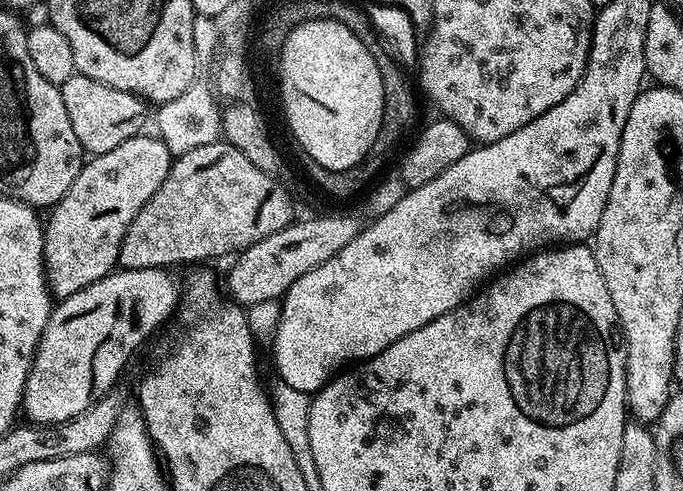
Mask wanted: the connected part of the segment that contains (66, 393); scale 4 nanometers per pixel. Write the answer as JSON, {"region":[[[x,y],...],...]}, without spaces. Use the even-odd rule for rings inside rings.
{"region":[[[120,268],[119,270],[113,270],[108,275],[98,278],[98,282],[90,282],[90,286],[86,286],[82,290],[78,290],[78,294],[70,294],[63,297],[53,307],[50,318],[46,322],[46,326],[42,330],[42,338],[38,342],[36,347],[36,357],[32,360],[32,369],[30,374],[26,378],[26,386],[24,387],[24,402],[22,405],[23,415],[28,415],[27,418],[33,425],[38,424],[52,424],[66,422],[68,419],[74,419],[78,414],[82,414],[86,410],[86,406],[90,406],[99,400],[100,397],[108,395],[117,387],[116,379],[124,372],[124,367],[128,364],[128,359],[135,354],[140,348],[140,343],[143,342],[147,336],[152,336],[160,327],[164,324],[164,319],[168,315],[177,311],[182,295],[181,281],[176,281],[172,277],[173,273],[167,268]]]}

